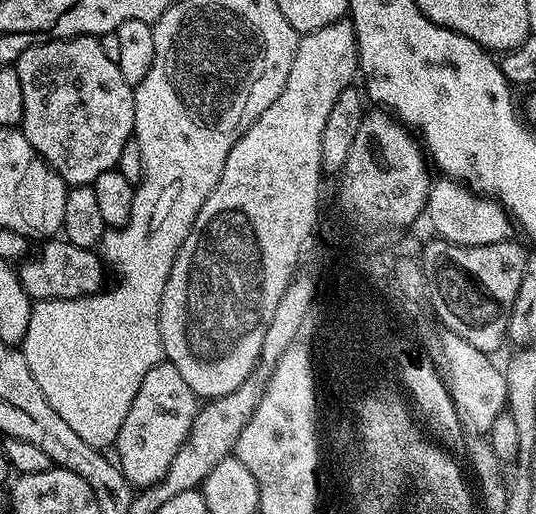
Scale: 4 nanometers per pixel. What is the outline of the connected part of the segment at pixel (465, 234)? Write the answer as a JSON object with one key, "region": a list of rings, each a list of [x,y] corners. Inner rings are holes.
{"region":[[[438,177],[429,187],[425,214],[433,225],[433,234],[454,246],[490,246],[508,242],[514,237],[515,223],[509,214],[491,198],[473,193],[450,178]],[[514,230],[514,234],[513,234]]]}

